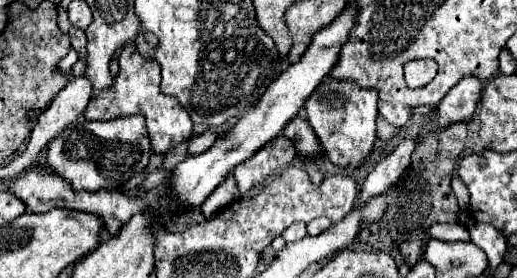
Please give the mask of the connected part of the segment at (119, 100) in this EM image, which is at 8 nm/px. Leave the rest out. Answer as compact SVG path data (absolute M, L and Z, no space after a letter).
M124 45L120 57L118 57L120 71L114 77L114 83L110 89L98 93L88 103L84 117L88 121L110 121L116 117L126 115L142 115L146 119L146 131L152 141L154 153L166 153L172 147L184 143L192 135L192 119L186 111L182 111L182 105L176 97L164 95L160 91L160 67L154 63L154 59L144 59L138 55L136 45Z

